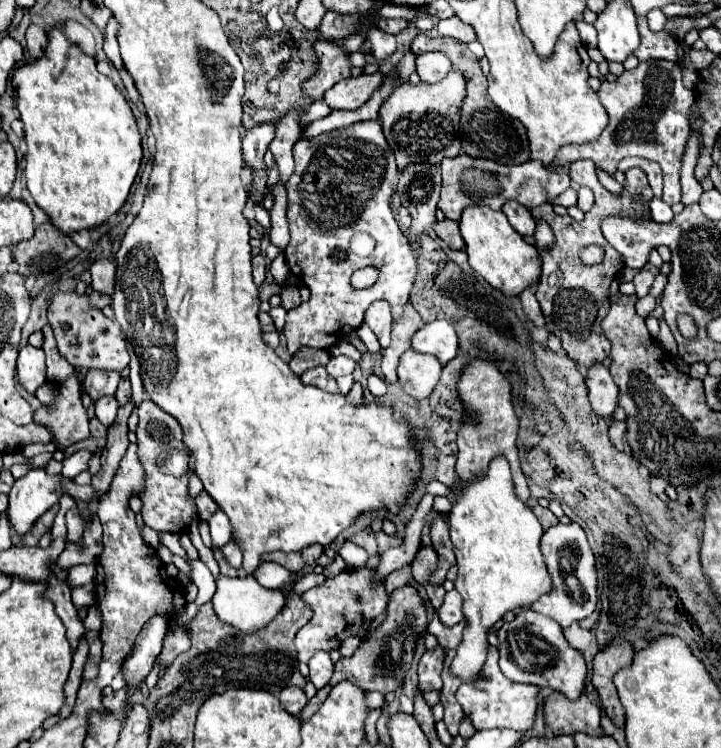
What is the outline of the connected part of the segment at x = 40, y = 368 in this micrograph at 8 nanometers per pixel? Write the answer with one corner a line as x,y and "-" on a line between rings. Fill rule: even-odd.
25,345
19,351
17,377
19,377
19,385
29,395
35,395
35,391
47,381
47,377
45,377
45,353
43,353
43,349

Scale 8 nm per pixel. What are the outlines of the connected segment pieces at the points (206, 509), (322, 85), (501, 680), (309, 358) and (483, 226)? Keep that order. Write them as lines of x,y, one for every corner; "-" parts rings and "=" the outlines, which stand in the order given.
201,491
201,493
195,497
195,503
197,503
197,507
199,507
199,519
201,519
201,521
207,521
207,519
219,509
217,503
209,497
207,491
=
319,39
315,43
315,51
319,55
321,69
317,71
317,77
313,77
309,83
305,83
305,93
321,99
323,93
331,85
335,85
341,79
351,75
351,63
349,63
349,55
345,53
345,49
339,41
=
489,646
487,652
487,662
483,666
483,671
479,673
479,679
475,683
465,683
463,687
457,689
457,701
463,707
463,711
471,717
473,725
481,729
491,729
491,727
507,727
507,729
517,729
517,731
527,731
535,723
535,711
537,711
537,685
519,685
509,681
501,669
499,669
499,651
493,646
=
301,347
301,351
297,351
289,363
289,367
293,369
293,373
301,375
303,371
317,367
317,365
327,365
331,359
331,355
325,349
311,349
311,347
=
473,205
463,211
461,235
465,239
465,251
469,255
469,265
479,273
491,287
499,289
503,295
521,295
527,287
541,277
541,257
537,249
523,241
523,237
509,225
503,211
493,211
489,207

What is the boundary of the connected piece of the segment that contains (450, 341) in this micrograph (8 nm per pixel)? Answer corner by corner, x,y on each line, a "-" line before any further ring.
431,321
413,335
413,349
435,355
441,365
447,365
459,349
457,333
449,321

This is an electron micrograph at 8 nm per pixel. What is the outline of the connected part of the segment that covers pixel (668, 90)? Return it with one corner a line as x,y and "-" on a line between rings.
647,61
639,63
637,69
625,71
617,81
609,83
603,81
597,97
607,111
609,123
603,133
589,143
583,145
569,145
561,147
555,155
555,163
573,163
577,159
591,159
597,167
605,169
607,173
617,171
617,163
629,155
643,155
651,157
653,161
661,163
663,177
665,177
665,191
663,201
673,205
681,201
681,161
685,153
685,145
689,141
687,133
687,113
693,103
693,91
683,85
681,67
671,61

